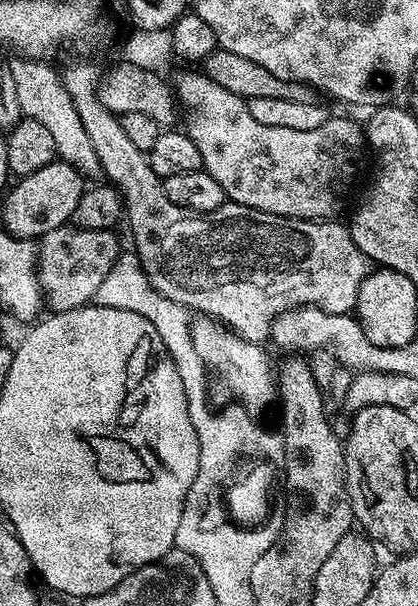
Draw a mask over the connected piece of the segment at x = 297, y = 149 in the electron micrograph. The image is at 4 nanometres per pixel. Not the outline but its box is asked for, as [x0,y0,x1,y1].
[171,68,367,220]

